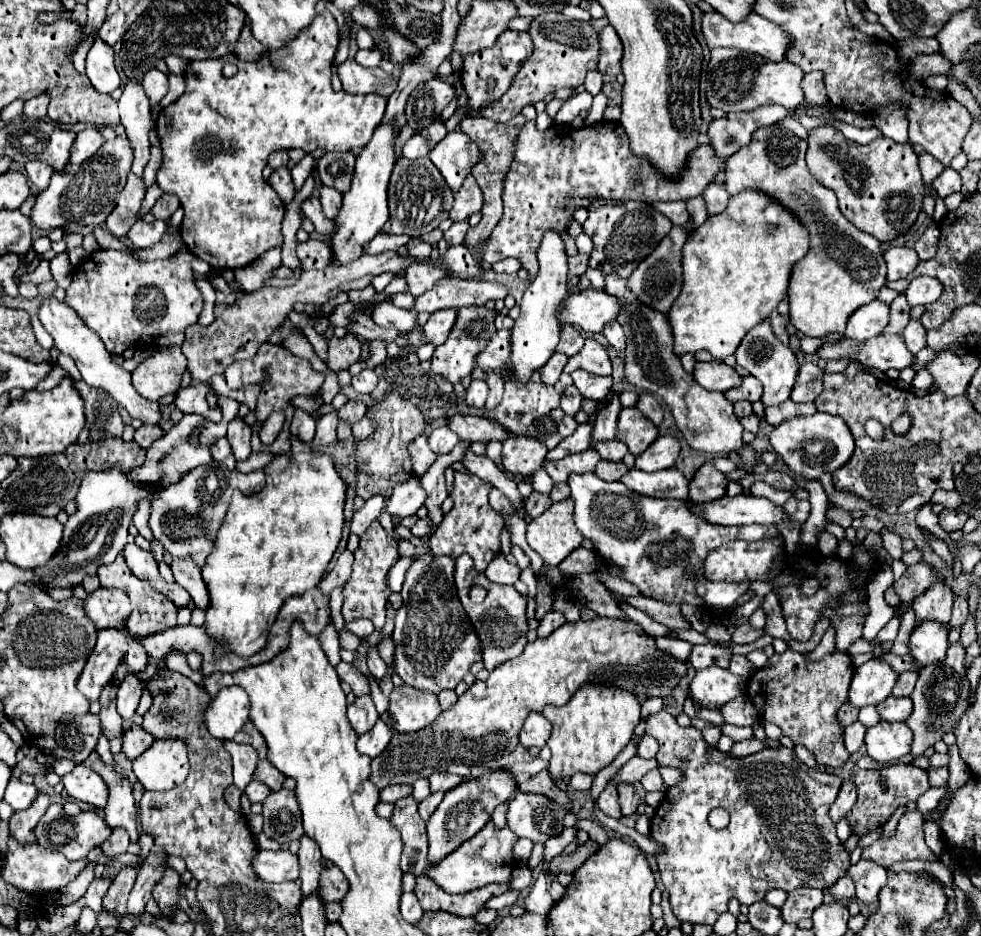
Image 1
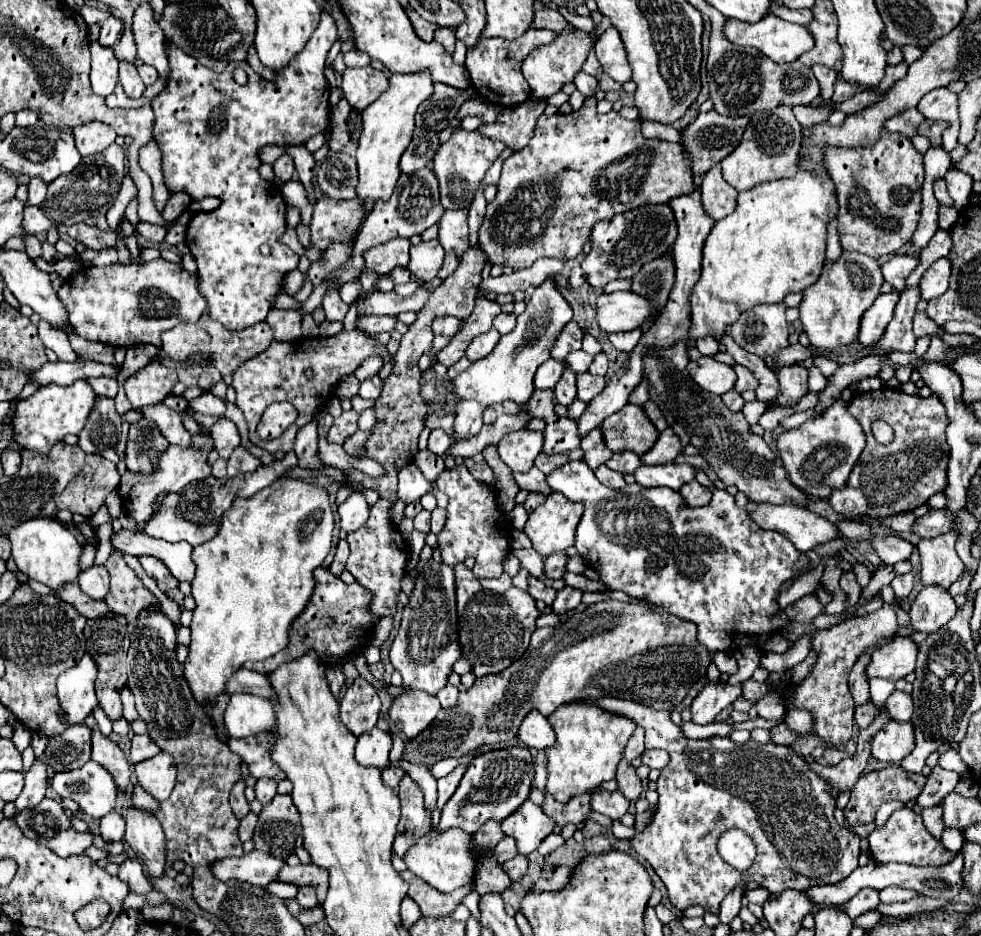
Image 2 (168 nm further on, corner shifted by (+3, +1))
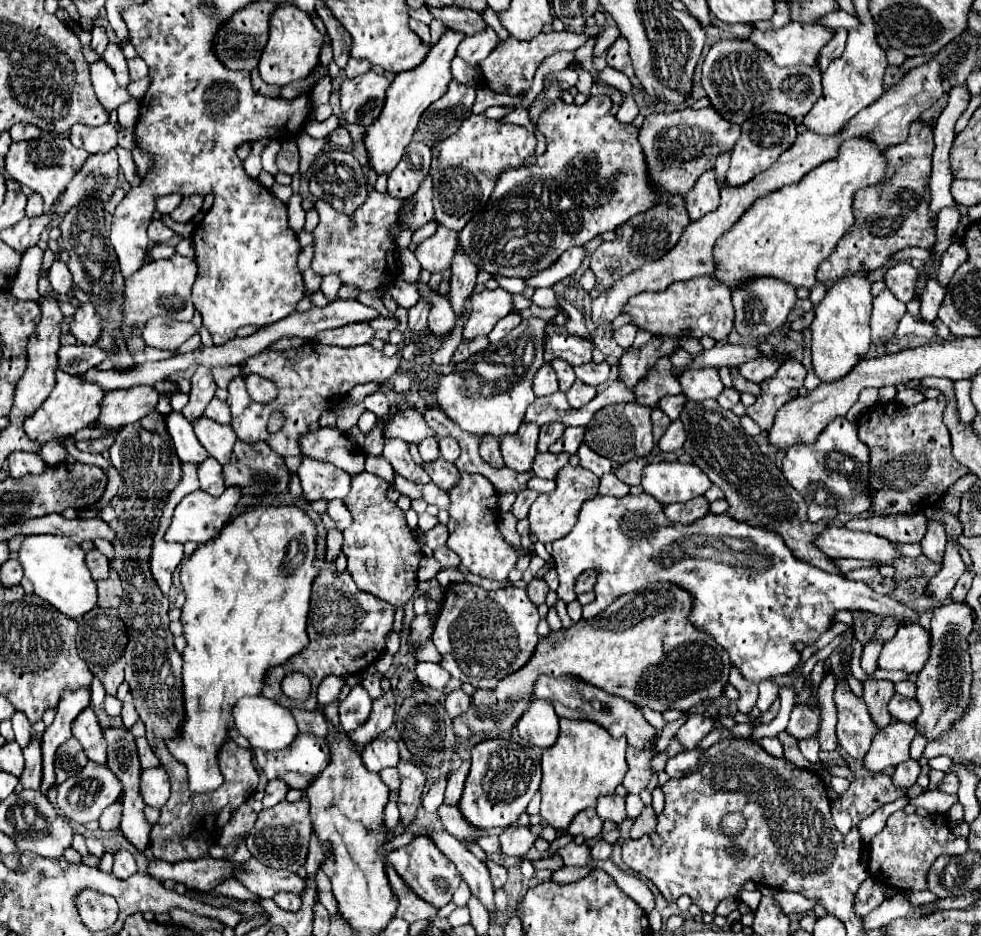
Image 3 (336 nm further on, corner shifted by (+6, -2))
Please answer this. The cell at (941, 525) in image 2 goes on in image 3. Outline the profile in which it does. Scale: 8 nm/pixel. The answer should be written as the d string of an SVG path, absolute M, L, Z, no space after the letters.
M923 513L913 515L897 515L897 517L867 517L867 519L851 519L845 523L847 529L867 531L881 537L889 537L895 543L921 543L925 535L927 517Z

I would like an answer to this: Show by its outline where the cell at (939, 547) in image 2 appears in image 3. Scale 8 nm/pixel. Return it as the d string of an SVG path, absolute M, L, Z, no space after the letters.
M931 519L927 521L927 533L921 541L921 547L923 547L923 555L929 557L931 561L941 561L943 553L945 553L945 525L937 519Z

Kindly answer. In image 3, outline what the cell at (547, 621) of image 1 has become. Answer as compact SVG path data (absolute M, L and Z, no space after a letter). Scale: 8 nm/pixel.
M587 569L579 575L577 583L575 583L575 593L585 593L585 591L593 591L595 587L595 581L597 581L597 571L595 569Z

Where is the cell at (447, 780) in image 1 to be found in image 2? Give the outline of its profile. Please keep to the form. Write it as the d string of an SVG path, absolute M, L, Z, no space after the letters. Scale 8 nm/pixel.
M460 764L460 766L458 766L454 772L450 772L448 776L438 778L438 808L442 808L442 806L448 802L448 798L454 794L454 790L456 790L456 786L460 784L464 772L466 772L466 766Z

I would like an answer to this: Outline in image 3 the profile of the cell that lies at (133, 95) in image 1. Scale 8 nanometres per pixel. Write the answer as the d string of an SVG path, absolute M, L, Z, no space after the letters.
M109 43L107 49L105 49L105 53L101 55L101 59L113 69L113 73L117 77L117 83L121 87L127 87L127 83L129 83L129 71L127 71L127 61L125 61L125 57L121 53L121 47L117 43Z

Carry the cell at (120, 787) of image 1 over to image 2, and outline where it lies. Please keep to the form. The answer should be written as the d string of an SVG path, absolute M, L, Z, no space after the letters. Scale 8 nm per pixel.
M92 714L84 720L84 724L92 728L92 760L98 762L100 766L104 766L112 774L118 790L124 792L126 786L130 784L130 764L128 764L124 752L114 742L108 742L100 734Z

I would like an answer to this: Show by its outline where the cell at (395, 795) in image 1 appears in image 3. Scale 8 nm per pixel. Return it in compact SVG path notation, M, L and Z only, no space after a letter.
M387 767L387 769L383 769L379 775L381 775L383 783L385 783L391 791L397 791L397 789L399 789L399 773L397 773L395 767Z

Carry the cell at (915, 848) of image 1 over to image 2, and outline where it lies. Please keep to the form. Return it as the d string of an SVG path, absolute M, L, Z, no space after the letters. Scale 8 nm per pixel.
M912 808L896 810L884 828L876 828L870 836L870 852L876 862L904 862L912 866L942 866L948 864L954 854L948 852L938 840L934 840L922 824L922 816L916 814Z

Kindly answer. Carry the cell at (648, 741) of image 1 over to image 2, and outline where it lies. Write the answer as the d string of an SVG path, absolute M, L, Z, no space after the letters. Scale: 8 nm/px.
M644 750L642 754L642 764L646 764L648 768L662 768L668 764L668 754L664 750Z

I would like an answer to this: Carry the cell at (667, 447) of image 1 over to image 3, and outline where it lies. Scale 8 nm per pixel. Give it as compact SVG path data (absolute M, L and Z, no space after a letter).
M677 419L669 425L669 429L665 431L665 435L661 437L661 441L657 443L657 447L661 451L675 451L679 449L681 445L685 443L685 429L683 429L683 423Z

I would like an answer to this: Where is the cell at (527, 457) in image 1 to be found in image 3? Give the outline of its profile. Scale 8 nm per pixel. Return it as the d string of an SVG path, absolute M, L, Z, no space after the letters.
M523 423L515 435L503 437L501 453L503 453L505 465L519 473L529 471L537 455L537 439L539 439L537 423Z

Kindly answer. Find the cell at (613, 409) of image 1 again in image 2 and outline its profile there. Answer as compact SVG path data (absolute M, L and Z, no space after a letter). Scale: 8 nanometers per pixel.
M594 428L590 434L586 434L582 438L580 448L584 450L584 462L590 468L596 468L596 466L604 464L612 456L612 450L608 450L606 444L604 444L604 436L602 436L600 428Z

